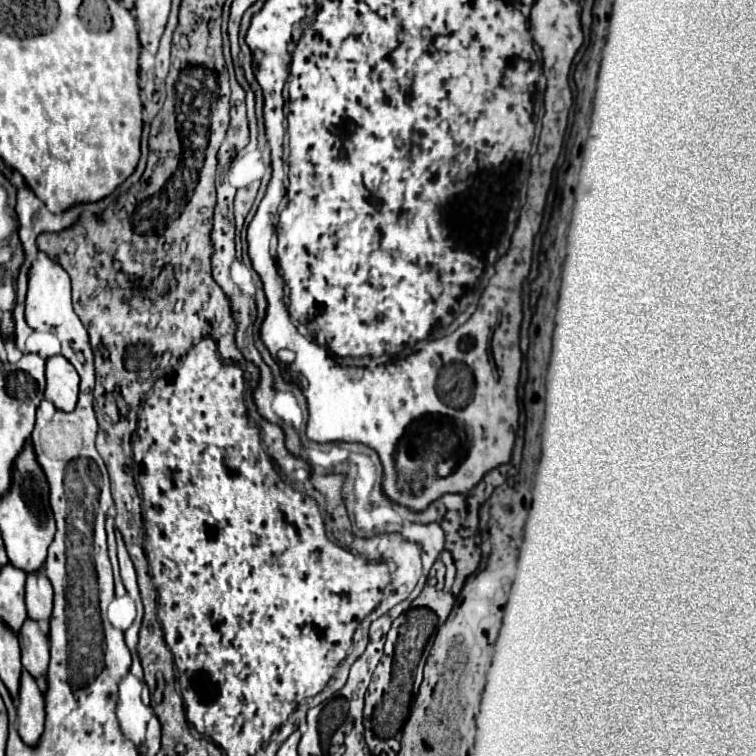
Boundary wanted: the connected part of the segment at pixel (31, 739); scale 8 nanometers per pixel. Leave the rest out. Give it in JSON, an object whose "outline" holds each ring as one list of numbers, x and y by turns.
{"outline":[[23,670,19,680,17,714,19,714,19,734,23,742,37,744,45,722,45,700,35,678,27,670]]}

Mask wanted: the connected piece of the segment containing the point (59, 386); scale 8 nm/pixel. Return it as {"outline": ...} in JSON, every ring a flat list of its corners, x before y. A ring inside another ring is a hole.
{"outline":[[57,354,47,358,45,364,45,378,47,378,47,388,45,388,45,398,55,404,55,408,71,412,77,404,77,394,79,394,79,374,73,368,73,364]]}

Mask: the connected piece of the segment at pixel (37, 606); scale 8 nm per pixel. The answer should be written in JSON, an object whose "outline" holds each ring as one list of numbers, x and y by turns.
{"outline":[[35,570,27,574,25,602,27,602,27,614,33,620,39,620,43,624,49,622,53,610,53,588,43,570]]}

